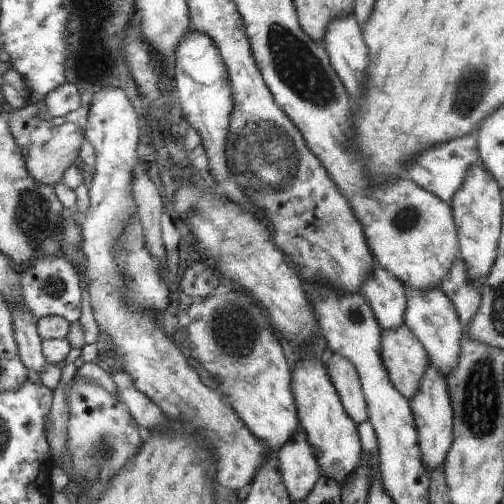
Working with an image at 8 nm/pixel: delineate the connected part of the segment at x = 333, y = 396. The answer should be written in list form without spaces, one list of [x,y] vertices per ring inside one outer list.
[[[325,359],[302,360],[294,370],[292,391],[300,420],[300,430],[306,436],[325,478],[344,484],[361,462],[362,448],[357,426],[343,410],[337,391],[327,376]]]

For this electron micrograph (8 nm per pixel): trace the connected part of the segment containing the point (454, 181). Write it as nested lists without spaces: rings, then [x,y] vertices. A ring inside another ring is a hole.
[[[476,134],[456,138],[446,144],[434,146],[420,156],[414,156],[414,162],[408,164],[408,178],[412,178],[411,181],[419,188],[438,196],[443,202],[450,203],[462,187],[469,169],[474,166],[482,166]]]

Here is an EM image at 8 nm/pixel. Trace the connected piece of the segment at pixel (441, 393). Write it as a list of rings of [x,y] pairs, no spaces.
[[[429,364],[419,383],[418,393],[409,402],[421,453],[421,462],[428,474],[430,471],[443,467],[453,442],[453,411],[447,391],[447,378]]]

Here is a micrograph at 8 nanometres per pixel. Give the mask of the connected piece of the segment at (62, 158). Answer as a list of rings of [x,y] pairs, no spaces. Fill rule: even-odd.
[[[65,122],[52,129],[54,135],[47,144],[30,146],[27,164],[40,183],[55,187],[63,182],[66,172],[81,157],[89,138],[82,126],[72,122]]]

